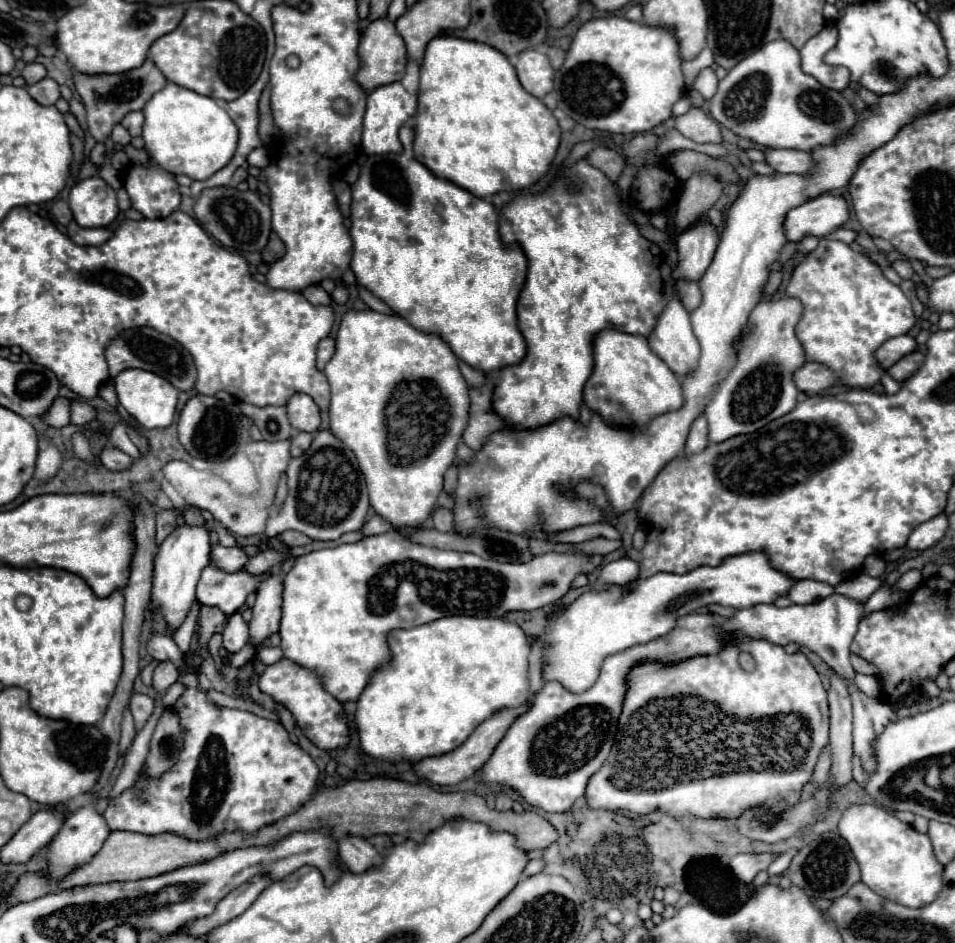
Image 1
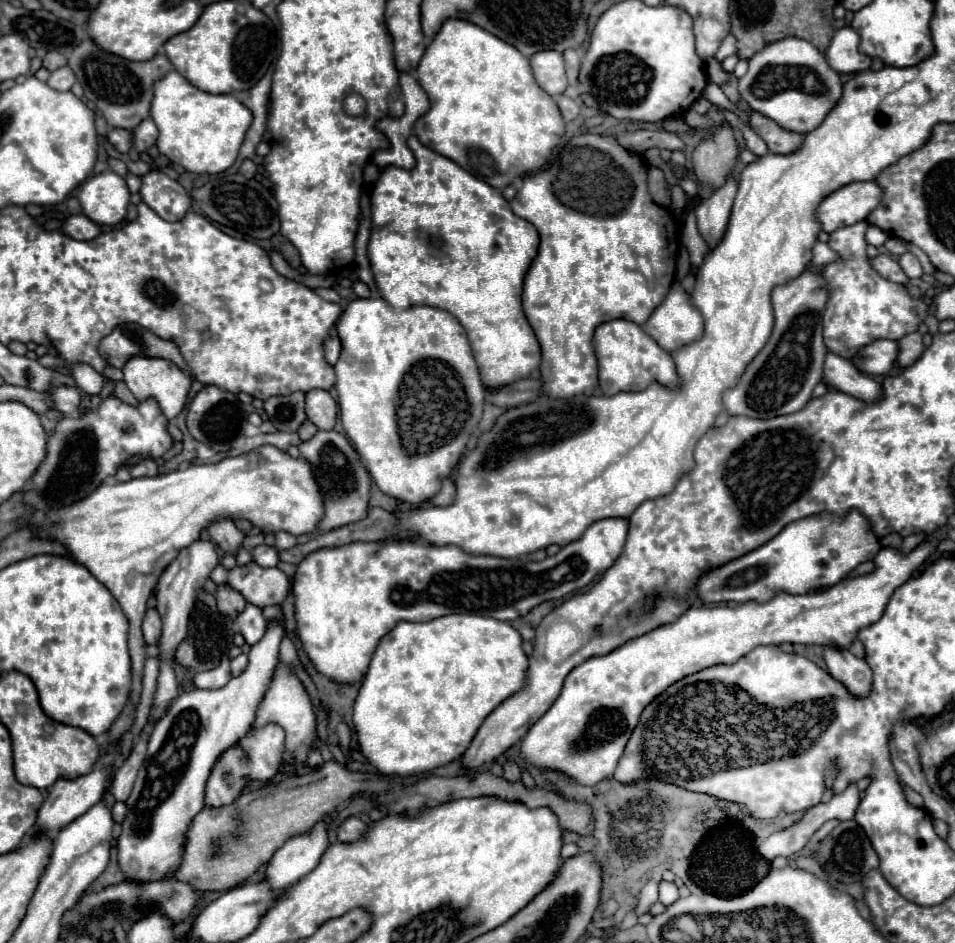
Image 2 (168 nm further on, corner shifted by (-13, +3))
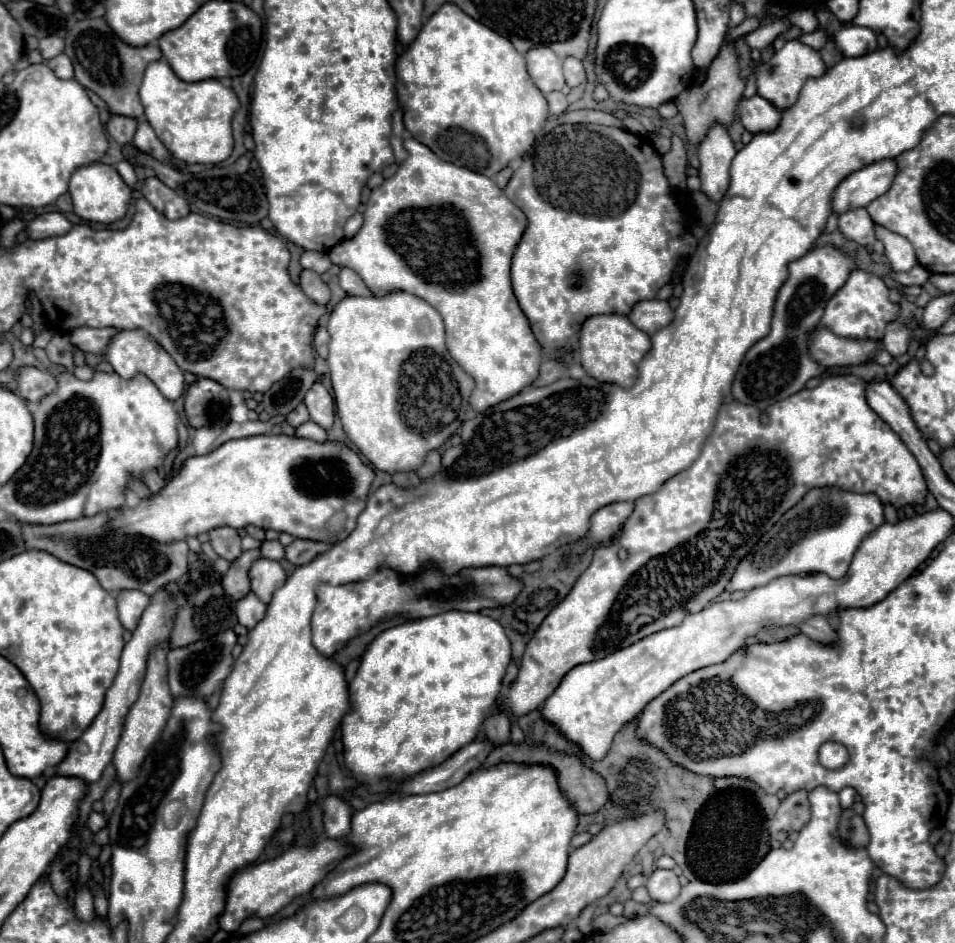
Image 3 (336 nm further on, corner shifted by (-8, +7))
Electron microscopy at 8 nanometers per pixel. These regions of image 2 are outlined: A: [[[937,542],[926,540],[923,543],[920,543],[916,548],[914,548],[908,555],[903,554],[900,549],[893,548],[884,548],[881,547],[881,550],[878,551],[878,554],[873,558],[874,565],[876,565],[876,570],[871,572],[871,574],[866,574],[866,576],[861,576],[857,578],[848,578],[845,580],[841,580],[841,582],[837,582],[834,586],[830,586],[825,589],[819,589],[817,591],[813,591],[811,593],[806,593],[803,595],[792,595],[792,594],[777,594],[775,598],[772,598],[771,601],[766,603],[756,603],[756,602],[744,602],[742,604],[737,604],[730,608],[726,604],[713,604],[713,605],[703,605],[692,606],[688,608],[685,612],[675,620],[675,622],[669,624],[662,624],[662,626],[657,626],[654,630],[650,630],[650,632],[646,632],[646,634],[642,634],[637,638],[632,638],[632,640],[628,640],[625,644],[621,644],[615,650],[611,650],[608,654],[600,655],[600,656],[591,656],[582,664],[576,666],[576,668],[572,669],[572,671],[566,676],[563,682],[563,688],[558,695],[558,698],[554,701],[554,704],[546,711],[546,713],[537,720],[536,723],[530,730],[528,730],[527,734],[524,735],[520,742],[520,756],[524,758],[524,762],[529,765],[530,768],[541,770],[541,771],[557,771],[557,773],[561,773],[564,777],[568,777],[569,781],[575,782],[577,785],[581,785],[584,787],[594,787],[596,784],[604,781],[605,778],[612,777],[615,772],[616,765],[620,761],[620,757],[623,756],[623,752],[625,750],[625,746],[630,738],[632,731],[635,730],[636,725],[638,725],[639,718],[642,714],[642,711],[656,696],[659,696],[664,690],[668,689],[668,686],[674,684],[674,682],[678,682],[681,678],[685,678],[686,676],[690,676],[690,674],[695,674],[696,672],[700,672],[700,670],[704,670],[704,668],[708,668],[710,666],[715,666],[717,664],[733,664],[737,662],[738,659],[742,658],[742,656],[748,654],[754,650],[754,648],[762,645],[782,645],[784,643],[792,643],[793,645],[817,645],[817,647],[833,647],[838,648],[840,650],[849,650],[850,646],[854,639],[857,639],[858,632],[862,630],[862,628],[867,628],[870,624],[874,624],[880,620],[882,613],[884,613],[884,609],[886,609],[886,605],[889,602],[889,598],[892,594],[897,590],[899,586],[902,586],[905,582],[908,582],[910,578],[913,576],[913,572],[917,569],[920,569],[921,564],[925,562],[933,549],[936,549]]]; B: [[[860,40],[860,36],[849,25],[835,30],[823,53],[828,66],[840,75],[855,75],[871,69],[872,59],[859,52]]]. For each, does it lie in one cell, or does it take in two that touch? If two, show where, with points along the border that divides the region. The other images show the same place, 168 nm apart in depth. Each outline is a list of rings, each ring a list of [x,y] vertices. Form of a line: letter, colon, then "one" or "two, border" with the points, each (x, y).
A: one
B: one

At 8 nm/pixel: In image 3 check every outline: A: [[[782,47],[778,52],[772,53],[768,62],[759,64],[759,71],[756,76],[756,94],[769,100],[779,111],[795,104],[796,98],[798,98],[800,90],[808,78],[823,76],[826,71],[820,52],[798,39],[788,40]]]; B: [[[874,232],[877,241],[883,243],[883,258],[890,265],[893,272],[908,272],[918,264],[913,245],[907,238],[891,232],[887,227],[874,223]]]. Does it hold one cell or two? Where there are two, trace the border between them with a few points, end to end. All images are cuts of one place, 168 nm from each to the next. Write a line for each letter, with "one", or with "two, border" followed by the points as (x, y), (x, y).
A: one
B: one

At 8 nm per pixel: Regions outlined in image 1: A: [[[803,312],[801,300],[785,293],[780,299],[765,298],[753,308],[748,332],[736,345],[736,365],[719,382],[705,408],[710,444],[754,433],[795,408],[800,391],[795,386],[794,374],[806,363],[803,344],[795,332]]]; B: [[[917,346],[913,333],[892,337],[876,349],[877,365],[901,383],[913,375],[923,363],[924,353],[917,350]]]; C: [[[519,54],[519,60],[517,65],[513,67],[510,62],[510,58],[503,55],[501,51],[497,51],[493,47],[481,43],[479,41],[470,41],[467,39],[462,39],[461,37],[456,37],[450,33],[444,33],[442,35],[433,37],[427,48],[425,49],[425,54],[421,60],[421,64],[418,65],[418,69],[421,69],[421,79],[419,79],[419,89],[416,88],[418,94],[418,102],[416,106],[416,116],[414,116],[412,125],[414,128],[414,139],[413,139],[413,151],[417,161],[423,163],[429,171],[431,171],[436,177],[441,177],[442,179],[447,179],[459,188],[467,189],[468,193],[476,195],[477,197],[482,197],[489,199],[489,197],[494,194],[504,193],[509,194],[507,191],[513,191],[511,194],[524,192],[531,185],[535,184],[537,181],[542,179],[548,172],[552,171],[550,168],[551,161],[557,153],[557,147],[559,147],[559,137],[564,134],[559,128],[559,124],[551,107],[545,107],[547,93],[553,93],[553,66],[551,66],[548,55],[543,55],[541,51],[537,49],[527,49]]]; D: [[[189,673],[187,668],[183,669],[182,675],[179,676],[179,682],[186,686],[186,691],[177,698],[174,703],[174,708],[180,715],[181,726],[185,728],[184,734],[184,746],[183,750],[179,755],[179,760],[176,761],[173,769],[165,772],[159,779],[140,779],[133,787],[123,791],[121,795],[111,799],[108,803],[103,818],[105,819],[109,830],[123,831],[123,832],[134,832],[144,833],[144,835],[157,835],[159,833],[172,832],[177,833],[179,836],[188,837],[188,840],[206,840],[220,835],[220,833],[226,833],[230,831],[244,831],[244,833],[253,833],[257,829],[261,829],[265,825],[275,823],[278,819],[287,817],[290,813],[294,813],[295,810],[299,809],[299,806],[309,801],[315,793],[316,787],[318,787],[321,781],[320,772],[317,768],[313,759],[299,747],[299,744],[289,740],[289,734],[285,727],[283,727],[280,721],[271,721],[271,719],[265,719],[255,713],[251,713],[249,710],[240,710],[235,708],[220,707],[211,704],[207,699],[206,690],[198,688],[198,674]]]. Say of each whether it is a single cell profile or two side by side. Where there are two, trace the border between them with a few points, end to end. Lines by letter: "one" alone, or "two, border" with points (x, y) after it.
A: one
B: two, border (916, 350), (911, 350), (901, 356), (886, 370)
C: two, border (515, 67), (519, 83), (529, 93), (544, 100)
D: one

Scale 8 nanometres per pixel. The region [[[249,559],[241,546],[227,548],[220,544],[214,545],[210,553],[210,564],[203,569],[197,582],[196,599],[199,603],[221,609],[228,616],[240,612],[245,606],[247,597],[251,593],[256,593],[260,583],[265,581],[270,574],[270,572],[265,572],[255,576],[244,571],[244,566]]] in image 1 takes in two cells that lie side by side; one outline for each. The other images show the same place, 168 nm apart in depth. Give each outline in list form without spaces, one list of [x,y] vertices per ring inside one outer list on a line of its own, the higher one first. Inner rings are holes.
[[[216,544],[210,553],[210,565],[215,565],[215,568],[222,569],[223,572],[227,573],[244,570],[249,559],[241,546],[227,548]]]
[[[215,565],[203,569],[196,586],[196,599],[202,605],[221,609],[225,615],[240,612],[251,593],[256,593],[261,582],[270,572],[255,576],[241,570],[235,573],[223,572]]]

